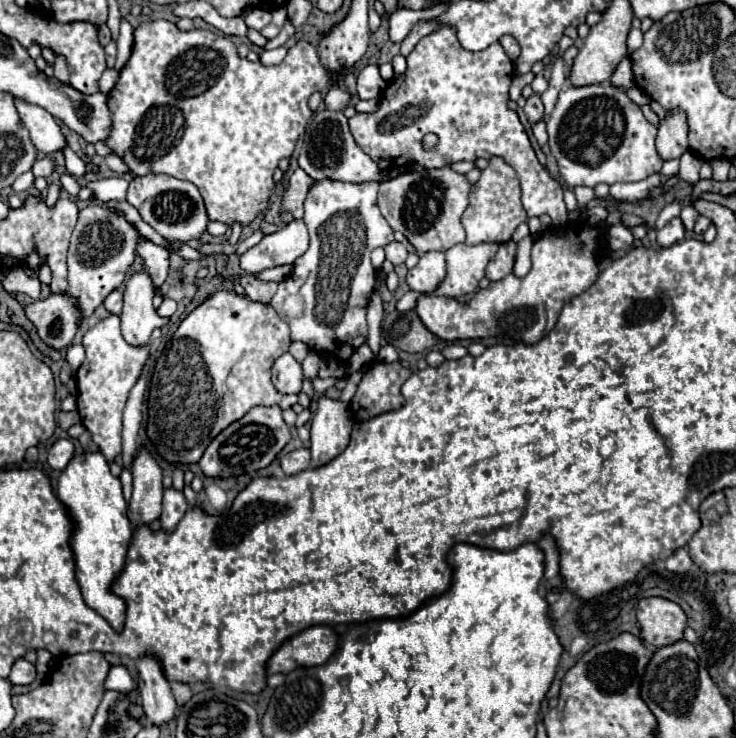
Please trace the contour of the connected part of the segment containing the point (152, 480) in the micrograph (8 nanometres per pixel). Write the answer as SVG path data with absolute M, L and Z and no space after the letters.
M145 447L137 451L137 457L131 465L133 490L129 501L128 518L134 527L149 525L161 517L161 469L157 461L149 455Z

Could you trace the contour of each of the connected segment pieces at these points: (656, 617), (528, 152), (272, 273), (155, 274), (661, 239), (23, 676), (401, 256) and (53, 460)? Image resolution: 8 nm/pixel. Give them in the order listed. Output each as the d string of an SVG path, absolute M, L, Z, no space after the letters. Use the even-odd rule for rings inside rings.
M661 597L641 599L637 605L637 621L643 641L655 645L657 649L681 641L687 625L683 609L677 603Z
M441 27L423 37L415 45L411 55L407 57L407 71L399 79L393 79L389 87L383 91L379 109L375 113L357 113L355 117L349 119L349 127L355 141L383 171L391 167L405 167L409 163L419 163L425 169L429 169L429 167L445 167L457 161L475 161L479 157L485 159L491 159L493 155L503 157L519 175L521 199L527 217L537 217L547 213L553 219L553 225L561 227L569 221L567 207L563 201L563 185L555 181L545 167L541 167L517 113L507 107L511 79L513 79L513 63L503 51L501 43L493 43L489 45L489 49L471 53L459 45L455 29ZM425 133L435 133L439 137L439 143L433 151L425 151L421 145Z
M281 265L281 267L273 267L273 269L265 269L261 271L259 275L255 275L257 279L261 281L275 281L275 283L281 283L285 277L289 277L289 273L293 271L291 265Z
M143 239L137 243L137 253L145 261L145 269L153 279L155 287L161 287L169 273L169 251L165 247L159 247L151 243L149 239Z
M679 217L671 219L663 229L657 231L657 245L661 247L671 247L673 243L681 241L685 235L685 229L683 229L683 223Z
M17 659L11 667L11 675L9 675L9 681L15 683L15 685L29 685L33 679L35 679L37 671L35 671L35 665L31 665L27 659Z
M391 241L391 243L385 245L385 255L387 255L387 259L389 259L393 265L401 265L401 263L405 261L405 257L407 257L407 249L405 249L405 245L399 243L399 241Z
M59 439L59 441L55 441L53 447L49 449L49 459L47 459L47 463L49 463L53 469L61 471L61 469L67 467L67 463L71 461L71 457L73 457L73 443L71 443L71 439Z

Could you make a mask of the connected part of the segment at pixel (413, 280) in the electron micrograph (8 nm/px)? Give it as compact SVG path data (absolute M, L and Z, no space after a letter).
M423 253L419 263L407 271L407 285L413 291L433 291L445 277L445 255L443 253Z

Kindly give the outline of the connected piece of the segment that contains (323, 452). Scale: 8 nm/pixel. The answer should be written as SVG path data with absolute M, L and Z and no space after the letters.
M321 397L311 421L311 467L323 467L345 451L351 439L353 419L341 401Z

